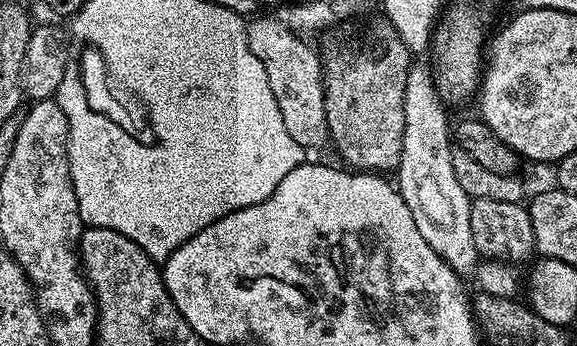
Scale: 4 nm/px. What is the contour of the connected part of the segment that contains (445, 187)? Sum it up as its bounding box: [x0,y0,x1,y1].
[397,65,481,277]

